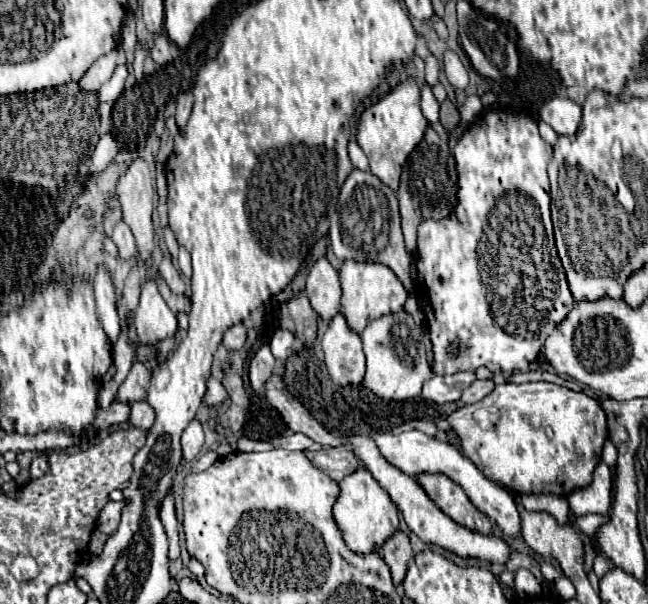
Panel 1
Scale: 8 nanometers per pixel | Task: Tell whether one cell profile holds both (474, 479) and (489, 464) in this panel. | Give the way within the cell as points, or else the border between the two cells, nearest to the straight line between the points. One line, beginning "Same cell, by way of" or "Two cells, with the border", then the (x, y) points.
Two cells, with the border (460, 449), (481, 469), (485, 477), (509, 490), (518, 498)

